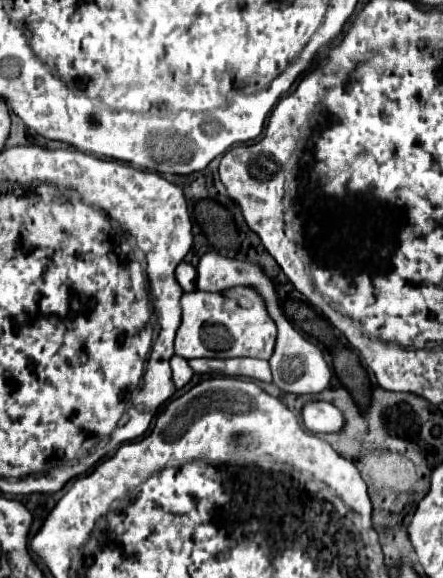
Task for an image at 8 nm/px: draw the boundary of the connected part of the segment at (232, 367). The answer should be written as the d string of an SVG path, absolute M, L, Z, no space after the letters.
M189 359L191 369L197 375L219 373L225 377L251 377L259 381L271 381L269 363L263 359Z

